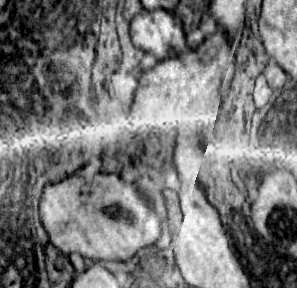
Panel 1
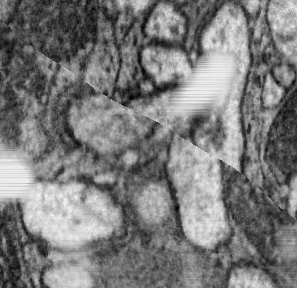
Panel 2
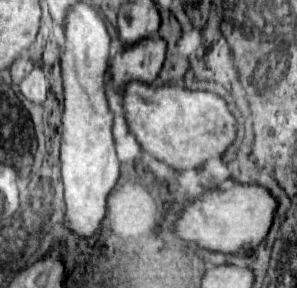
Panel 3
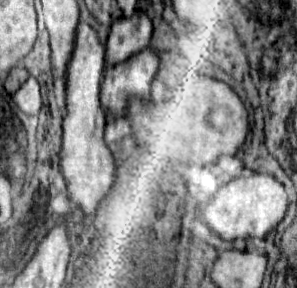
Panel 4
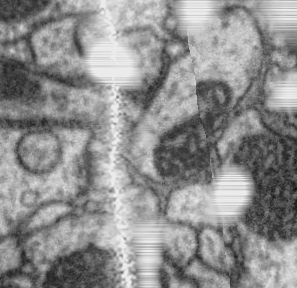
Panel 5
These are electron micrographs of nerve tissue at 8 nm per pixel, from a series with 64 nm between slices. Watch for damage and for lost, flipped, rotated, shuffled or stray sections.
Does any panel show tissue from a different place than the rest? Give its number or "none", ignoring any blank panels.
5

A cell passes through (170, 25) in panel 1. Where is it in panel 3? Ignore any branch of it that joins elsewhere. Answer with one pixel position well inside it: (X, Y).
(142, 62)

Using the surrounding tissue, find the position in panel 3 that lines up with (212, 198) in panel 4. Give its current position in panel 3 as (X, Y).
(209, 205)

